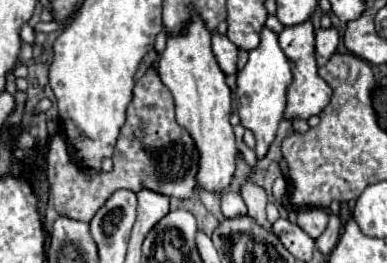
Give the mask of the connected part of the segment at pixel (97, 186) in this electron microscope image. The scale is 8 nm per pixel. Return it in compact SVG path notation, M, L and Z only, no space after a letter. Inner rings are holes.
M150 68L134 86L134 98L126 110L126 124L120 130L116 150L112 154L114 170L100 172L86 178L78 166L70 160L66 152L66 142L62 136L54 136L48 152L48 182L52 190L54 208L60 216L72 220L90 222L98 208L120 188L138 192L140 188L150 188L164 196L190 198L196 188L198 172L198 152L190 134L178 126L174 118L174 100L170 90L162 84L158 74Z

